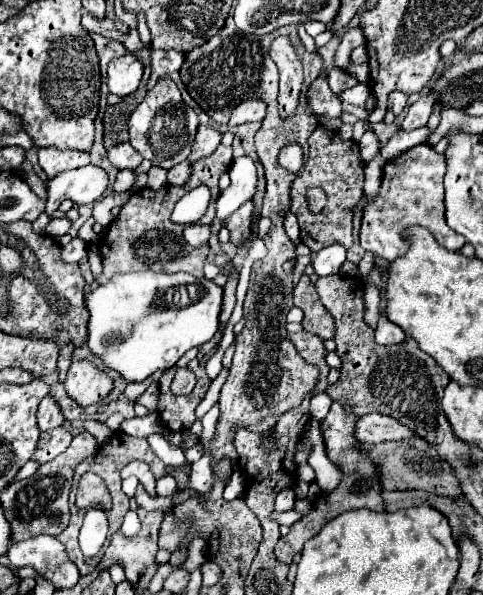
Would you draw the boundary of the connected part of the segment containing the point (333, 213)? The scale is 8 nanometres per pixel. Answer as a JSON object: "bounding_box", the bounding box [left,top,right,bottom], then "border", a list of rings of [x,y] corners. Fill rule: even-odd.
{"bounding_box":[291,126,365,252],"border":[[[317,126],[311,136],[309,136],[309,160],[303,164],[299,176],[291,182],[291,210],[297,214],[299,220],[299,228],[301,228],[301,242],[305,246],[309,246],[311,252],[319,252],[335,242],[345,246],[346,249],[352,245],[352,219],[353,219],[353,206],[355,202],[359,202],[361,194],[363,194],[363,168],[365,162],[359,154],[359,146],[353,140],[343,140],[337,132],[329,132],[323,126]],[[313,186],[321,186],[327,192],[327,206],[323,208],[323,212],[319,214],[311,214],[307,210],[307,200],[305,200],[305,192]]]}

